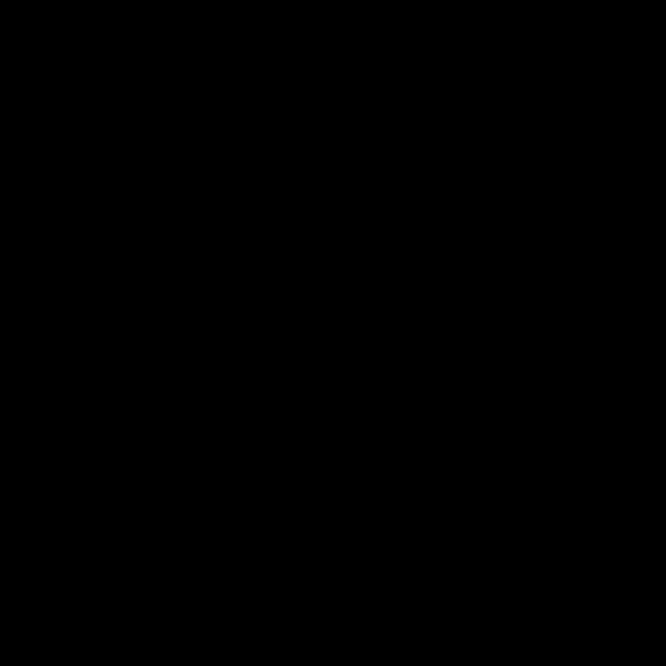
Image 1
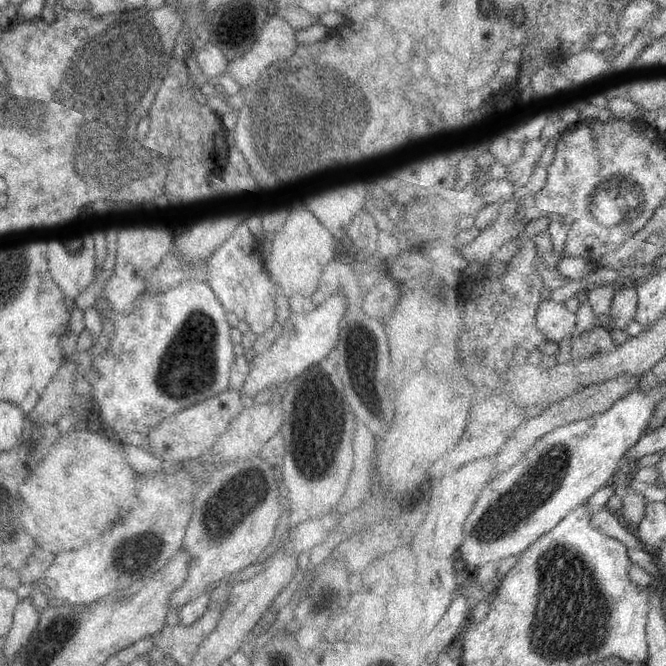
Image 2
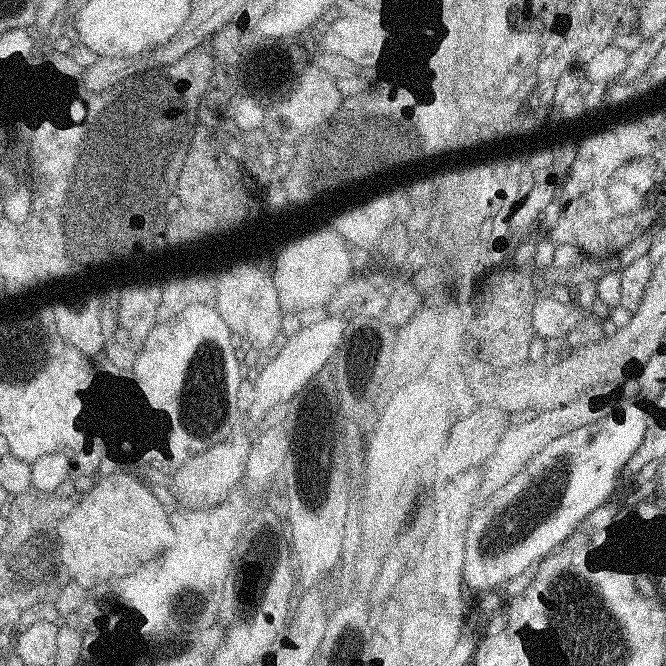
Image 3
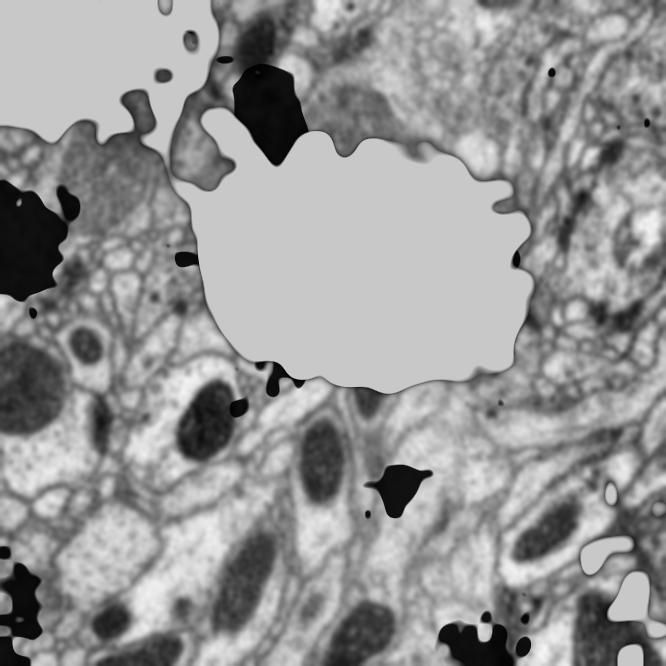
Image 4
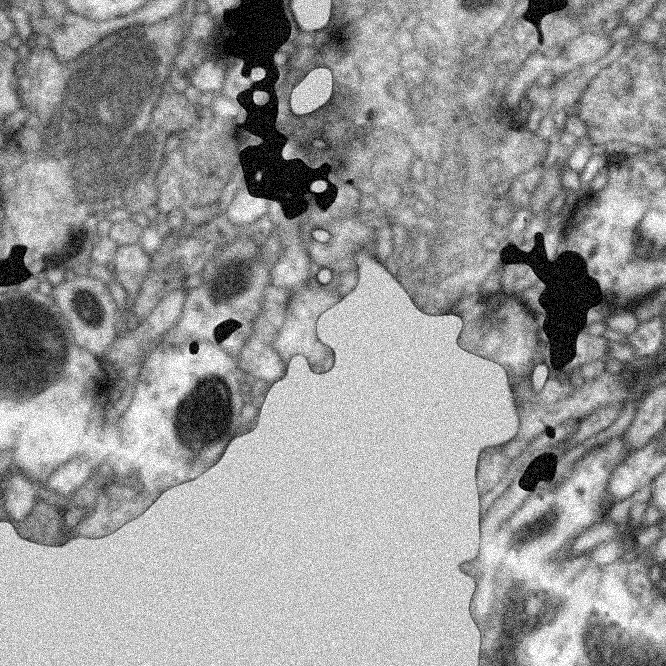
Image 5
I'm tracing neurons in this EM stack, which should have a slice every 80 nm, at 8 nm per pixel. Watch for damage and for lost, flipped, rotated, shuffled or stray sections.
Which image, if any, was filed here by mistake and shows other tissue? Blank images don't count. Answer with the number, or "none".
none

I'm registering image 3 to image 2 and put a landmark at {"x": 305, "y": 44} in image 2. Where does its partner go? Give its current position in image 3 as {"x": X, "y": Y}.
{"x": 356, "y": 94}

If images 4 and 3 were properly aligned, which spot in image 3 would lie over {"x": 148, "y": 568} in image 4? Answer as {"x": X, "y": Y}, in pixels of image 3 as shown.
{"x": 155, "y": 555}

